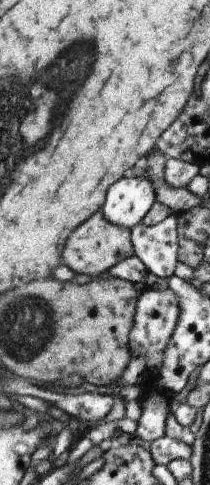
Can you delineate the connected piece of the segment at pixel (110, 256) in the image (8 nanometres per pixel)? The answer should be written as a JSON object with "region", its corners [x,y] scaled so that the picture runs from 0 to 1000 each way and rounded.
{"region":[[[467,437],[390,462],[390,470],[352,478],[352,487],[333,487],[314,503],[314,520],[305,520],[305,540],[352,563],[462,573],[586,536],[638,528],[648,515],[629,487],[633,478],[614,470],[533,462],[495,437]]]}

